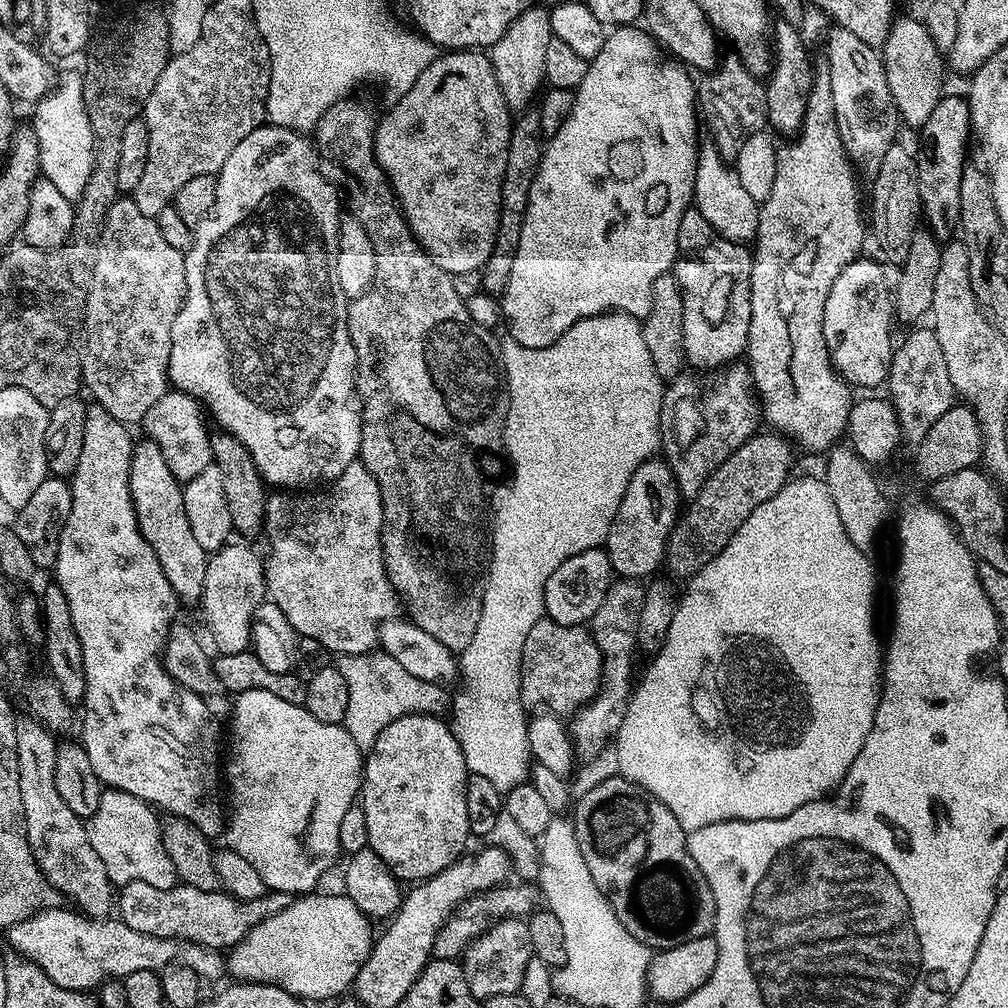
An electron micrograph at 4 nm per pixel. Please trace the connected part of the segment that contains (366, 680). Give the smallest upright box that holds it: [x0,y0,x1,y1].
[338,650,450,754]

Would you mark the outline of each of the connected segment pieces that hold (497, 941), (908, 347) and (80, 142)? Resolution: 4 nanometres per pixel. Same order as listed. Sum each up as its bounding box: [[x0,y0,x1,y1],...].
[[462,919,533,1002],[886,326,957,446],[30,71,96,201]]

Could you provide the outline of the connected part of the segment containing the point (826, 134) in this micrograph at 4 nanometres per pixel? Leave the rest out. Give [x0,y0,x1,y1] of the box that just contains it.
[746,74,866,454]

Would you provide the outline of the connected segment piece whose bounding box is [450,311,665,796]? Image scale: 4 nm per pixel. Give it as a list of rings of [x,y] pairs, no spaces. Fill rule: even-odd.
[[[599,312],[596,316],[583,316],[578,322],[574,322],[574,326],[570,326],[570,330],[566,330],[566,334],[562,334],[562,338],[558,338],[558,342],[554,342],[545,348],[527,348],[522,346],[517,340],[508,338],[503,341],[502,351],[504,354],[504,373],[508,379],[508,417],[504,423],[504,446],[506,449],[507,459],[510,461],[510,472],[512,468],[512,485],[505,490],[504,496],[497,495],[494,500],[494,515],[490,520],[490,559],[486,565],[486,579],[484,582],[484,597],[482,598],[482,614],[478,618],[478,630],[474,630],[474,637],[470,640],[470,645],[460,653],[458,658],[458,668],[461,677],[465,678],[464,692],[457,694],[455,700],[452,700],[452,709],[450,712],[451,729],[454,736],[457,738],[459,745],[462,747],[463,760],[471,775],[484,777],[494,783],[500,794],[505,796],[514,786],[518,786],[527,781],[529,777],[529,769],[532,764],[531,752],[528,744],[528,714],[524,702],[520,699],[521,694],[521,658],[522,646],[524,645],[524,634],[530,630],[530,626],[534,626],[534,622],[538,622],[545,615],[544,610],[544,591],[546,590],[546,582],[550,578],[550,574],[554,574],[554,570],[558,570],[558,566],[562,566],[562,562],[566,562],[566,558],[574,558],[574,554],[582,554],[582,550],[590,550],[591,548],[599,548],[608,539],[608,531],[614,522],[614,514],[618,514],[618,502],[622,502],[622,494],[626,494],[626,486],[630,486],[630,478],[634,474],[634,470],[638,466],[642,466],[642,462],[653,459],[657,455],[660,443],[660,407],[662,406],[662,398],[664,397],[665,385],[662,383],[658,370],[654,370],[654,361],[650,359],[650,350],[646,350],[646,338],[641,321],[635,316],[626,314],[625,312]]]

